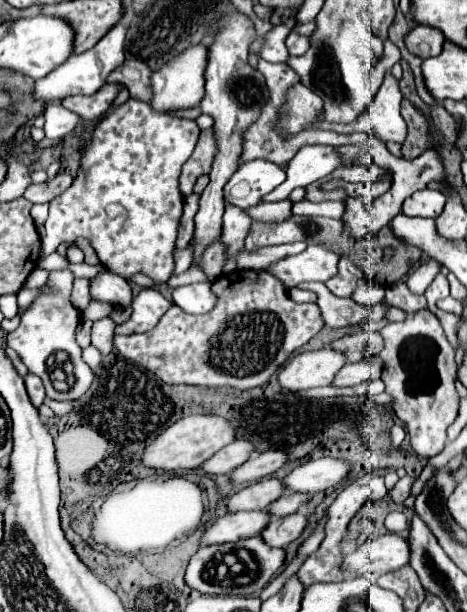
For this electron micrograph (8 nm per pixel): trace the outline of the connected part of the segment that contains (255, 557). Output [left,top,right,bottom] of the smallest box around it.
[186,535,286,595]

